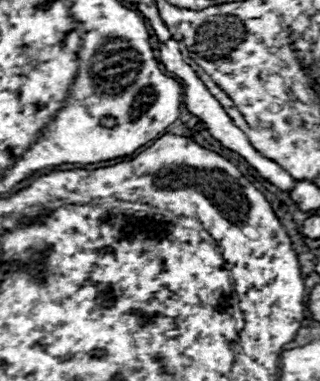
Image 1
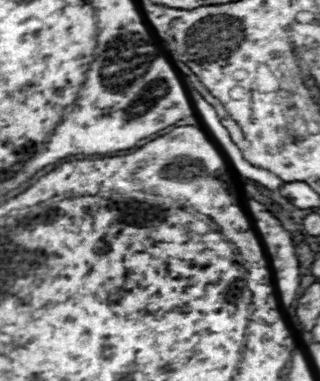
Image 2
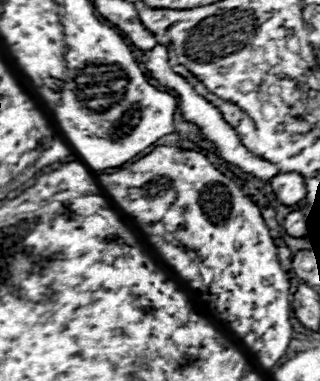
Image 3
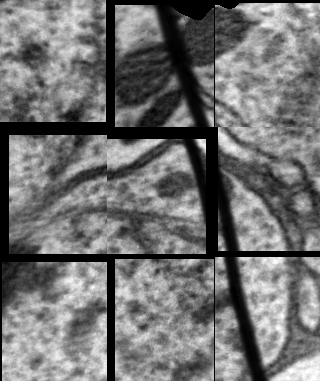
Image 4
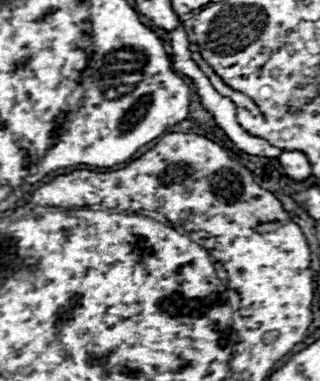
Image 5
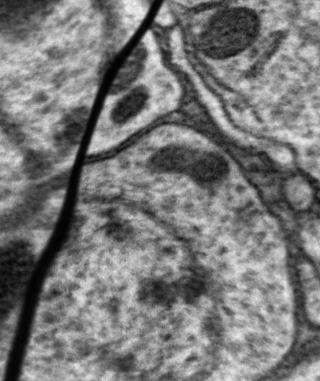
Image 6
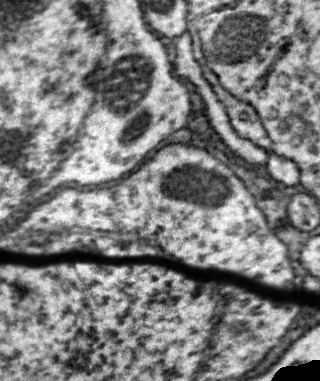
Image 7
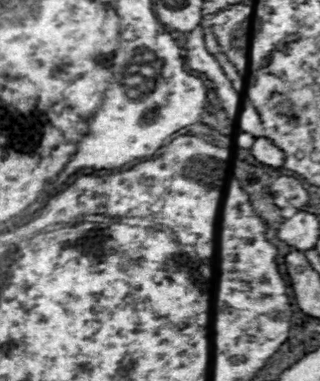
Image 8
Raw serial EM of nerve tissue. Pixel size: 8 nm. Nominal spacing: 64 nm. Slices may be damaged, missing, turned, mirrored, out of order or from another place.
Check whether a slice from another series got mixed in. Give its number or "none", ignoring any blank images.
none

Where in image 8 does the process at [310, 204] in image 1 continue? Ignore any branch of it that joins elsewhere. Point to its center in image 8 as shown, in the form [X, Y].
[266, 153]

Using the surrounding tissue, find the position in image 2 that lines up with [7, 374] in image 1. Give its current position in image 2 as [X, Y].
[15, 376]

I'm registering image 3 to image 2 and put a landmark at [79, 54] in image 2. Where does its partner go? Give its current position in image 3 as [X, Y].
[43, 74]

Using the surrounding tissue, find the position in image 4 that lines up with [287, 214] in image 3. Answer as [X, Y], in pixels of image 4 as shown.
[295, 200]

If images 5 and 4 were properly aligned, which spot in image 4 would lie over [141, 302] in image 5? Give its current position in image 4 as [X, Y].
[166, 299]

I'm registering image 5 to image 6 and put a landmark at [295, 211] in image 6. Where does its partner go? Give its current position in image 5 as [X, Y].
[313, 220]

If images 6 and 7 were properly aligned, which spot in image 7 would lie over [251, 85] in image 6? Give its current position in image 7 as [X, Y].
[258, 97]

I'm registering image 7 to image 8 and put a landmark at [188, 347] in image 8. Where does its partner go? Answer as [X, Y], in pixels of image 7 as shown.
[162, 332]

